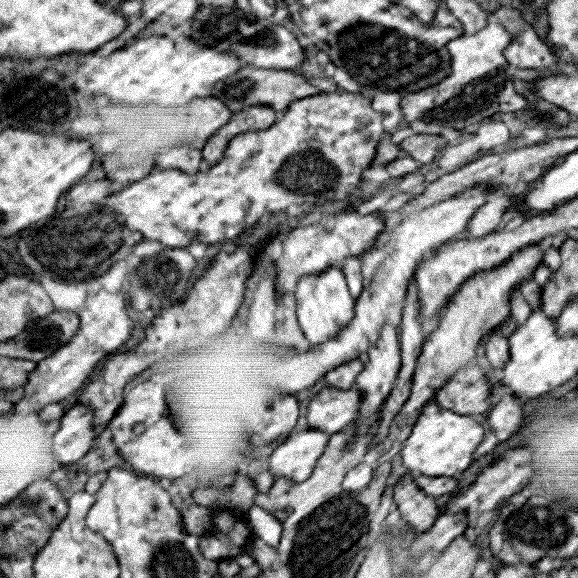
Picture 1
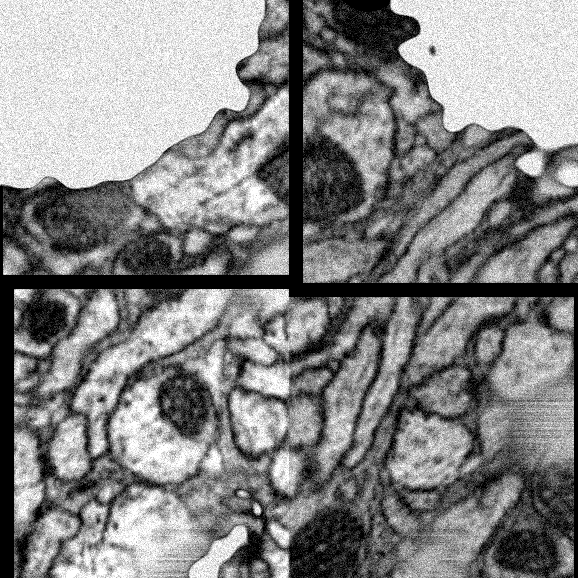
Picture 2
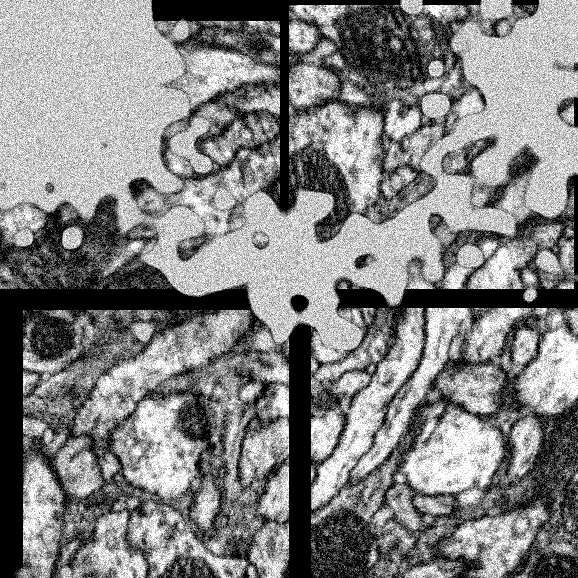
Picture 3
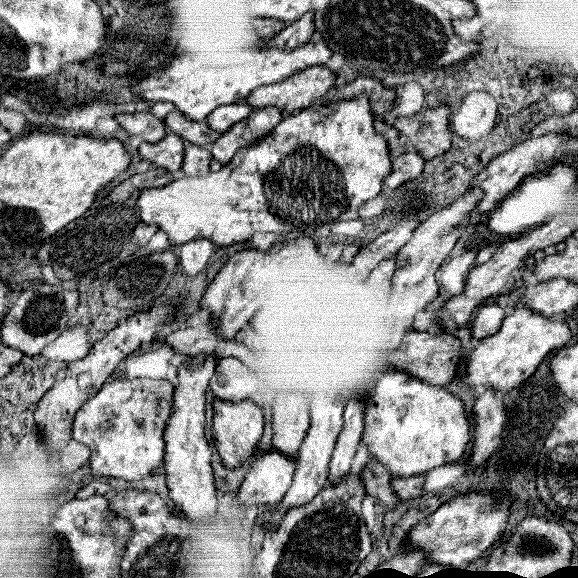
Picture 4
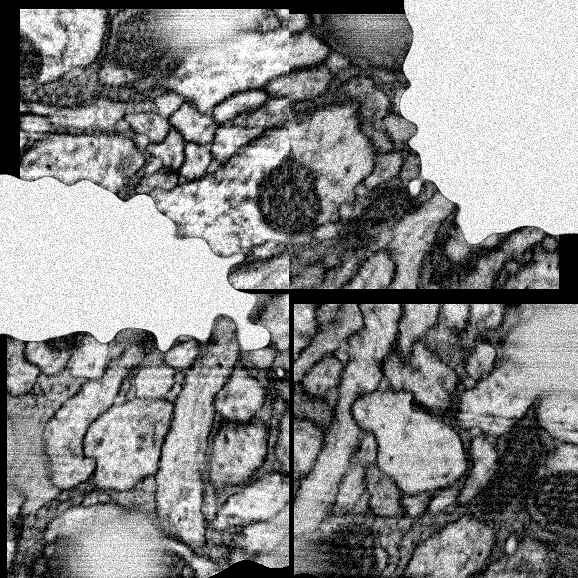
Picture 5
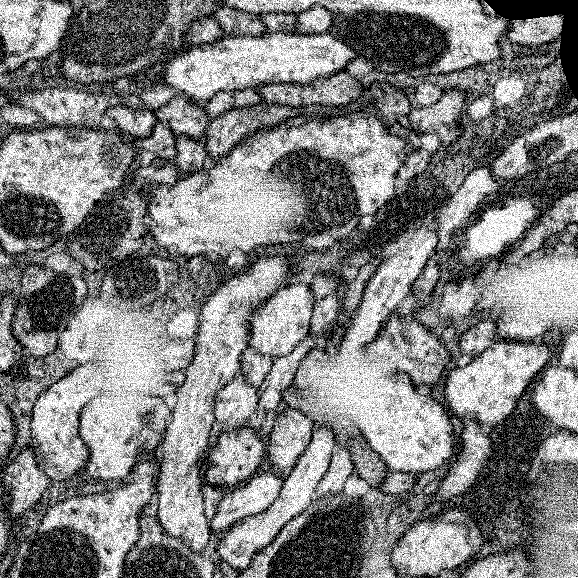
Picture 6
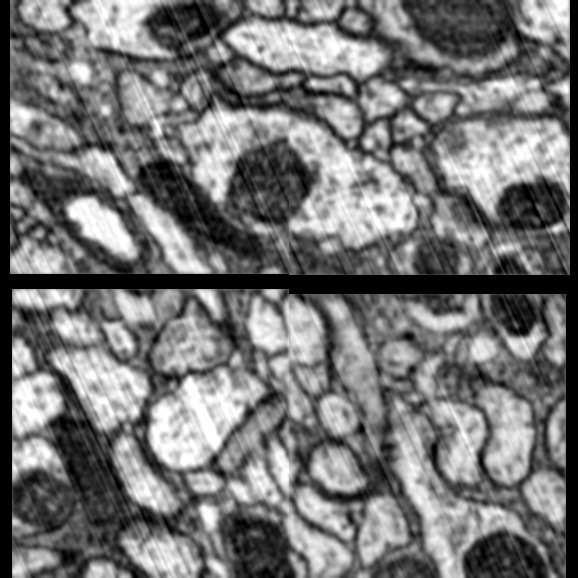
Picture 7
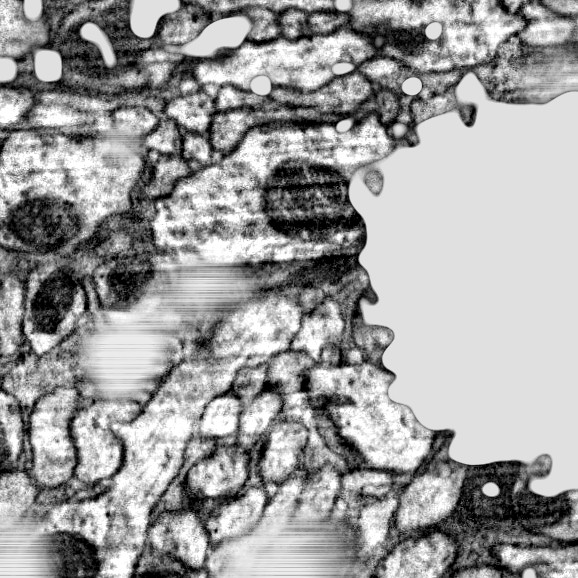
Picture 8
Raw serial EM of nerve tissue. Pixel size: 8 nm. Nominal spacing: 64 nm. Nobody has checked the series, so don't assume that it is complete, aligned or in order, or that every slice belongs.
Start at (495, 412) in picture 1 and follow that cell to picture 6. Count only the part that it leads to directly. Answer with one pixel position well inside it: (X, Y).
(477, 445)

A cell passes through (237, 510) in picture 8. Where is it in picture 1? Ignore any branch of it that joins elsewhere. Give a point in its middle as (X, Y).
(296, 458)

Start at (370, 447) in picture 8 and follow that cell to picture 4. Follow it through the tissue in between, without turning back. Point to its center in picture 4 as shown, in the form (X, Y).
(414, 429)

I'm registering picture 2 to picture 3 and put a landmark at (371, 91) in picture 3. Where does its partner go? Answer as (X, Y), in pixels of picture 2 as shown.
(370, 64)

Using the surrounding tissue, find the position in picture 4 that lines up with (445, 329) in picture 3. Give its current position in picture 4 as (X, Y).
(408, 307)

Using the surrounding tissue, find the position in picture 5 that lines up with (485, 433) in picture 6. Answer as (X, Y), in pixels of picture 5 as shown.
(485, 451)

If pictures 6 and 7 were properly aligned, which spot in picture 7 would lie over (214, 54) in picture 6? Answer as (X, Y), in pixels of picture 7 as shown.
(354, 39)

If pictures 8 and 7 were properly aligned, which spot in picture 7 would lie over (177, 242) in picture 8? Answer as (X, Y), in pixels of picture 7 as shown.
(391, 227)

